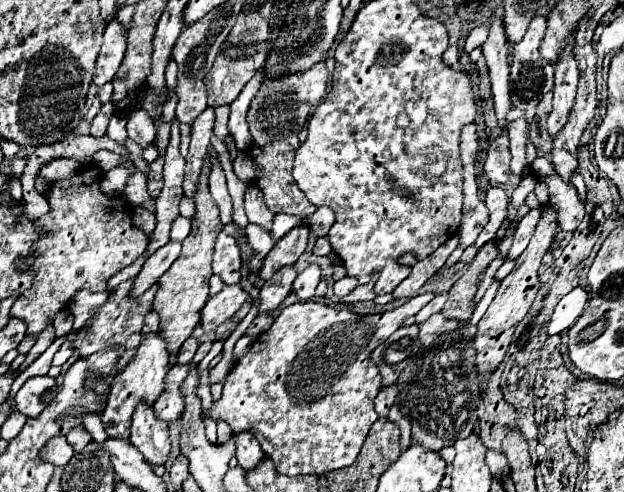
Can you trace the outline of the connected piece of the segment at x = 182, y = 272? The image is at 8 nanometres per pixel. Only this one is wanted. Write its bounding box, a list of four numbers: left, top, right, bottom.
[154,158,222,366]

